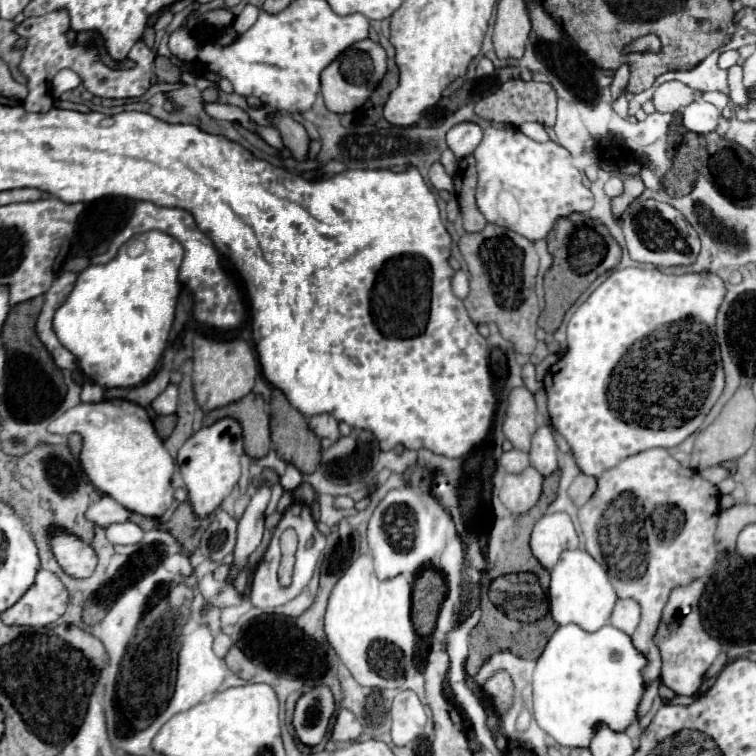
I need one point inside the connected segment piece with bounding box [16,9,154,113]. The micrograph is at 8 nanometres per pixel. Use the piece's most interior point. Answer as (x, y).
(49, 50)

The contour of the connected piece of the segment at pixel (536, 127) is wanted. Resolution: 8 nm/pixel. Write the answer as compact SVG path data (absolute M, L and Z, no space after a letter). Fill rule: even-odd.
M524 123L520 127L520 131L524 135L528 135L530 139L534 139L534 141L546 141L548 139L548 133L546 133L546 129L540 123Z

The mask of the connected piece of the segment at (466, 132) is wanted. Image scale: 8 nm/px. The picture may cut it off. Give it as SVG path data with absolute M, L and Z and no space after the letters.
M458 123L448 131L446 141L448 141L448 149L456 155L456 159L464 159L472 155L474 149L480 145L482 129L474 123Z

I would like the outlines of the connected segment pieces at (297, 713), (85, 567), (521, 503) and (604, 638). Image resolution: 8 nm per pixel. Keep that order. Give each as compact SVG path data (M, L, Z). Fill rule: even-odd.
M314 685L310 691L300 695L294 709L292 727L296 737L306 747L318 745L330 725L330 717L334 713L334 695L326 685Z
M50 527L48 543L54 559L62 571L74 579L86 579L94 573L98 565L98 555L94 547L82 537L70 533L66 527Z
M528 467L518 475L506 475L500 489L500 501L512 513L526 513L538 503L540 493L542 493L542 475L534 467Z
M564 625L558 627L556 633L550 637L548 645L544 647L544 653L536 661L534 669L534 715L538 725L562 747L584 747L588 749L592 743L592 737L600 729L600 725L610 727L612 731L626 731L632 721L638 717L640 701L646 693L646 681L644 681L644 667L648 665L648 659L644 653L640 653L630 635L624 631L604 625L602 629L588 633L580 629L578 625Z

